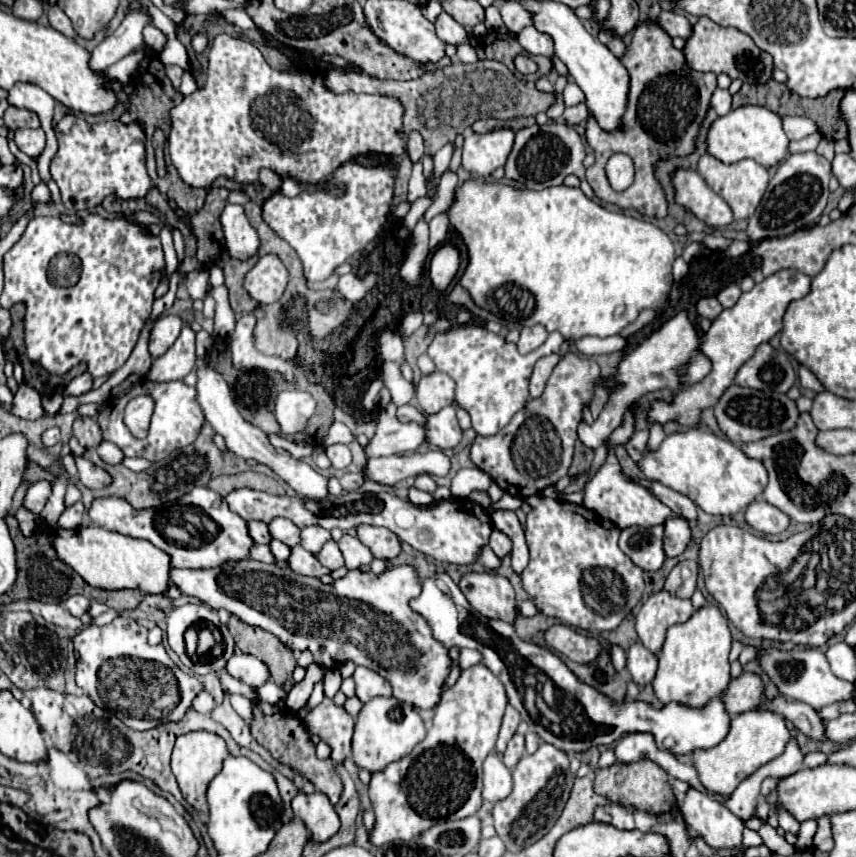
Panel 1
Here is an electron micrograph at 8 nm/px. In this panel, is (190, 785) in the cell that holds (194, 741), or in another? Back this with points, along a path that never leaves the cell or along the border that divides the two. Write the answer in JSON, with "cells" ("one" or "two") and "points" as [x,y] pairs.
{"cells":"one","points":[[193,763]]}

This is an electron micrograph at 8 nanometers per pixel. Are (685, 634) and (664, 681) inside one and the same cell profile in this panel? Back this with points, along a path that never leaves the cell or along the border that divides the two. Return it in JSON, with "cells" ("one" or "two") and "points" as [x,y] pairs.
{"cells":"one","points":[[673,673]]}

